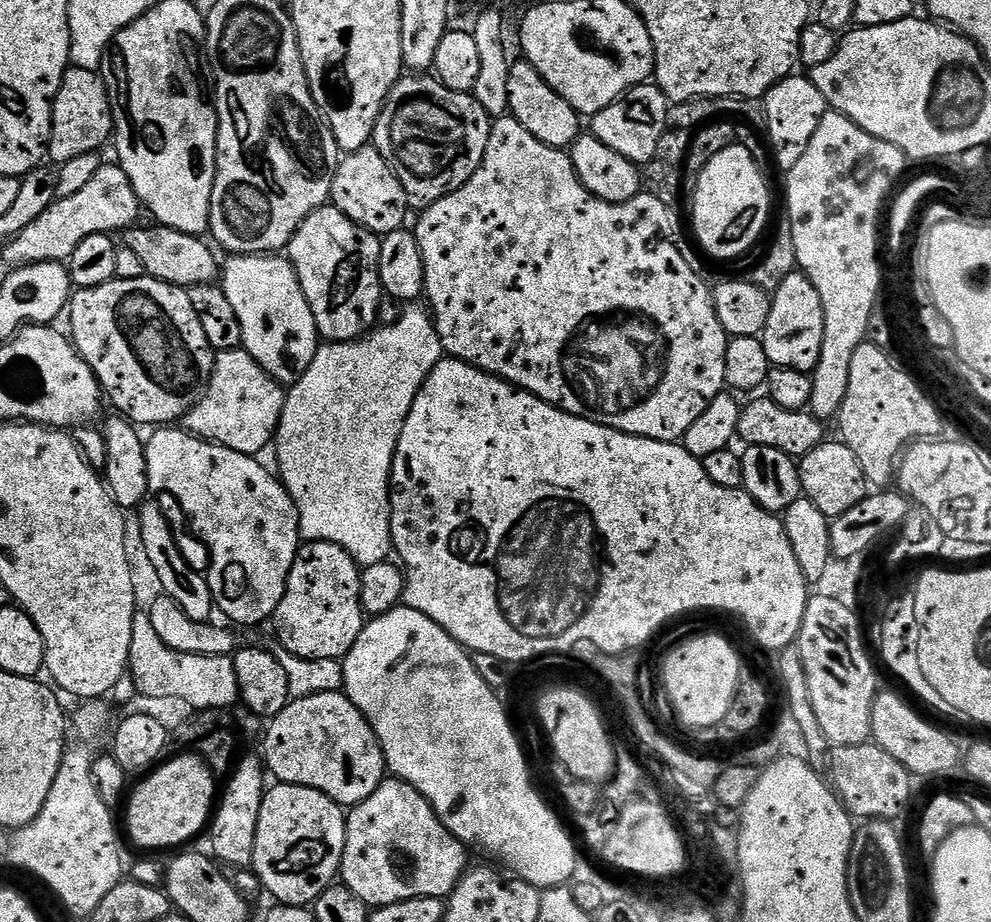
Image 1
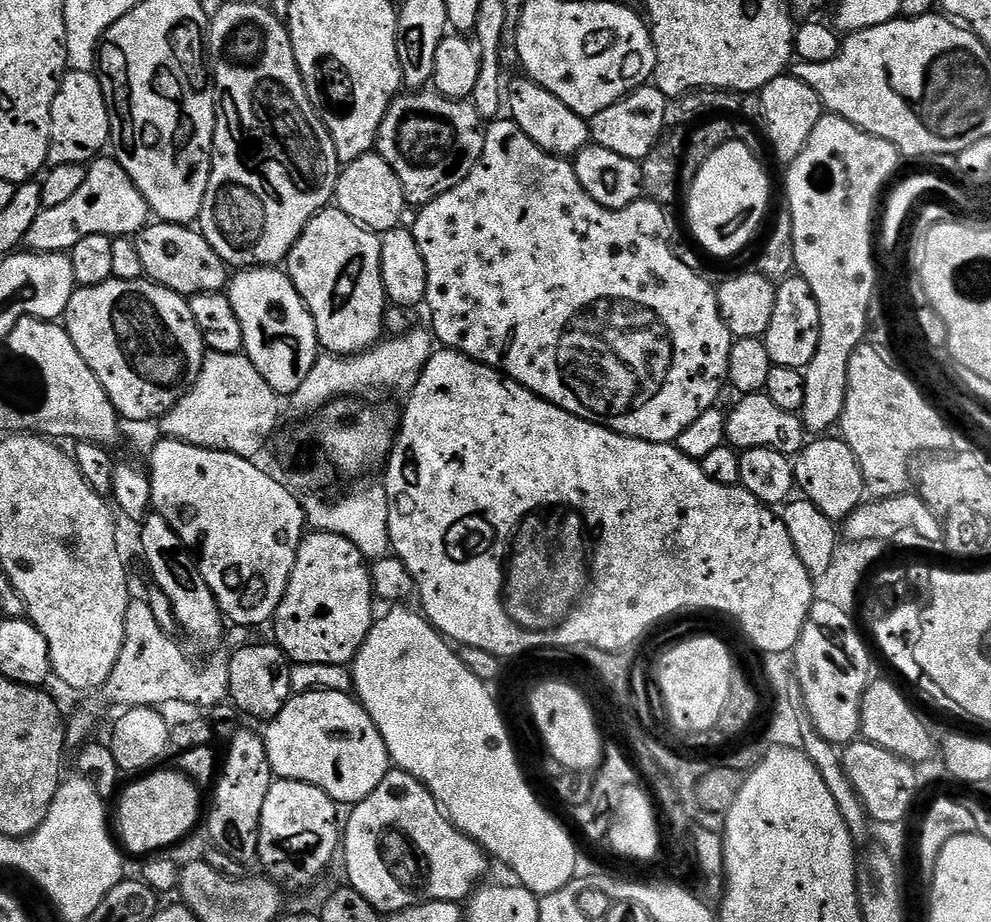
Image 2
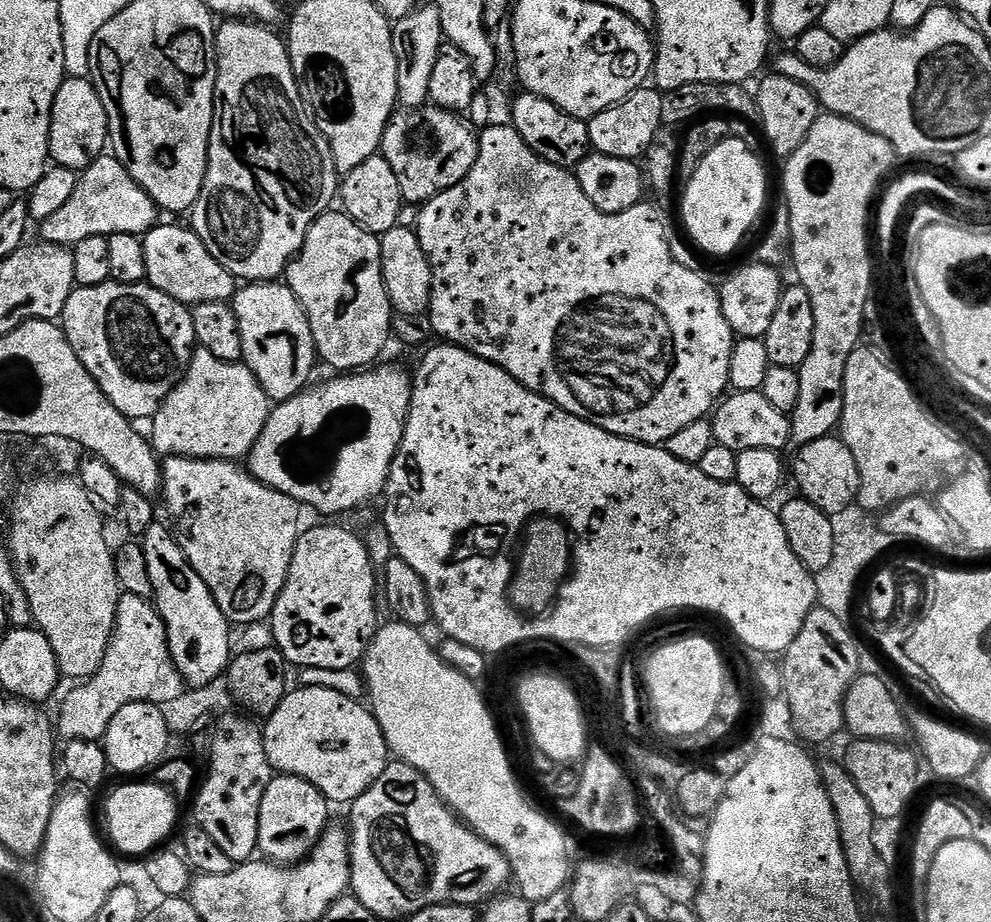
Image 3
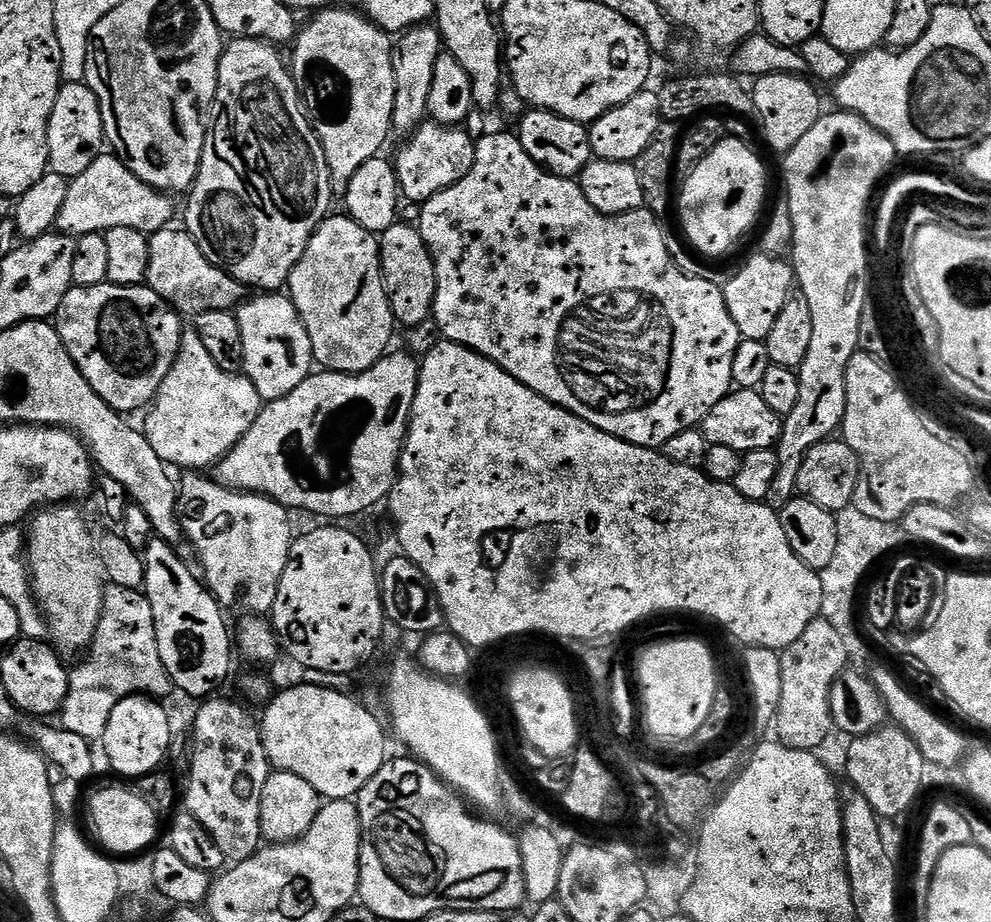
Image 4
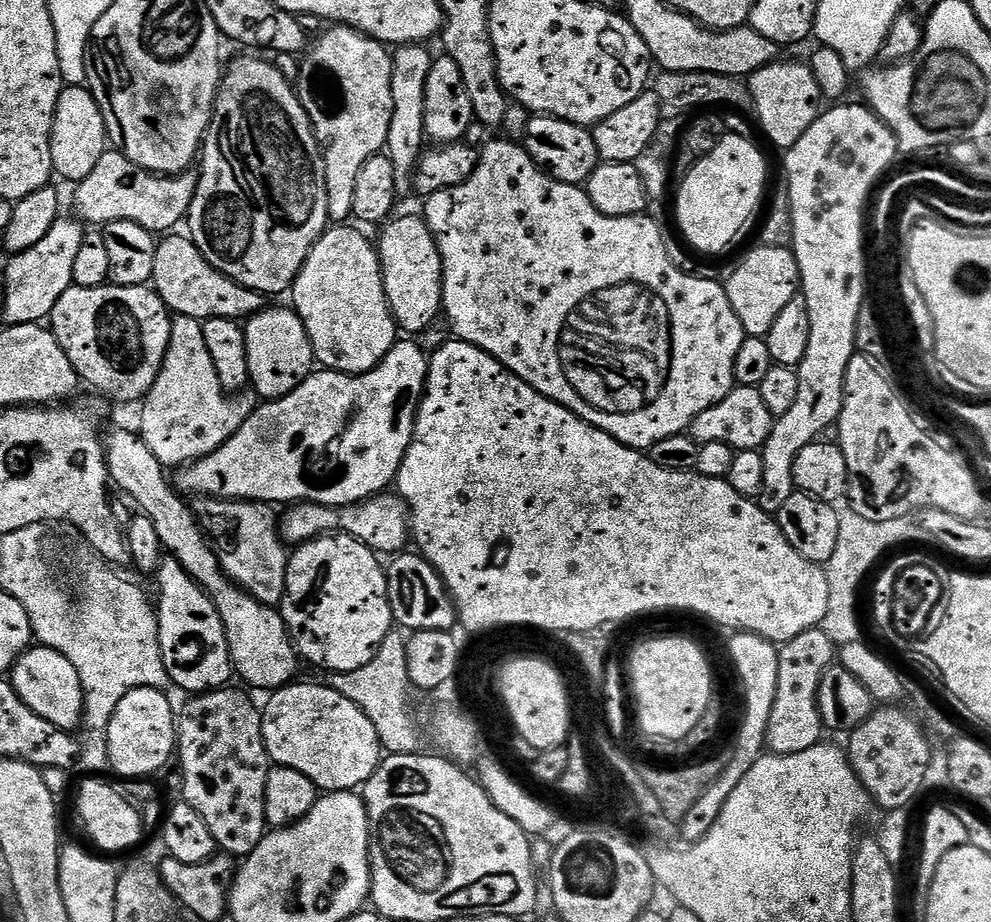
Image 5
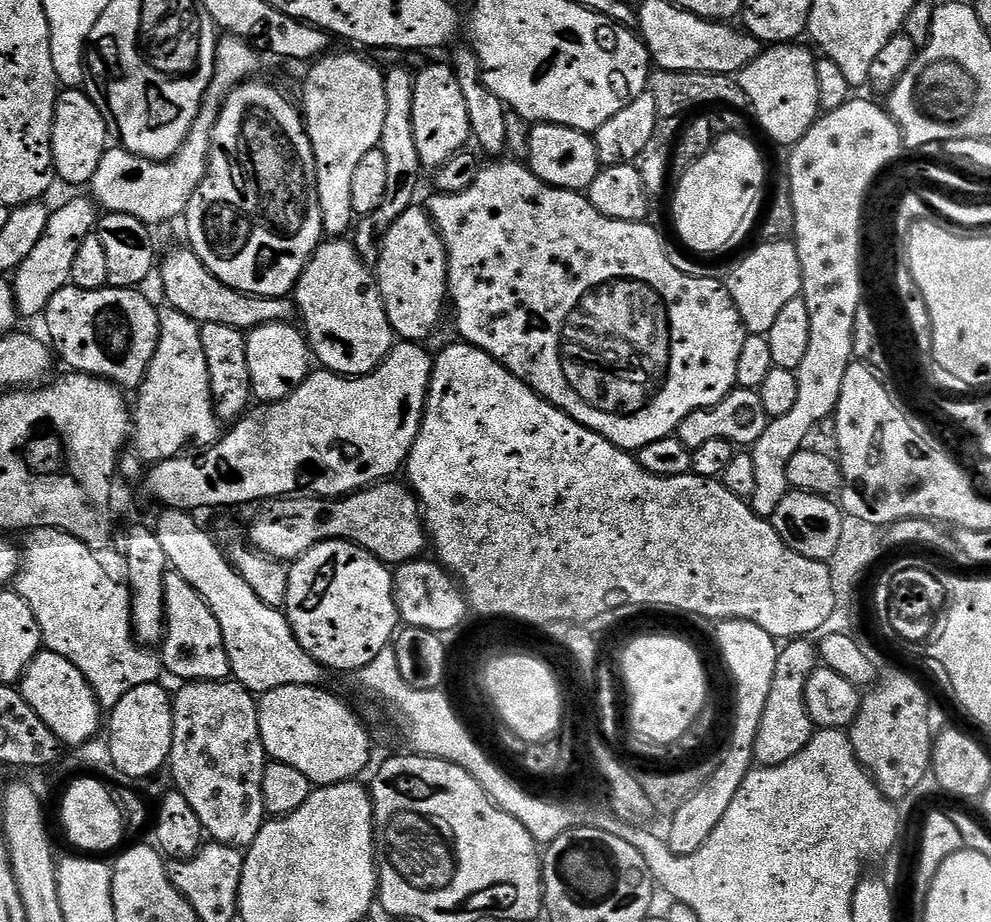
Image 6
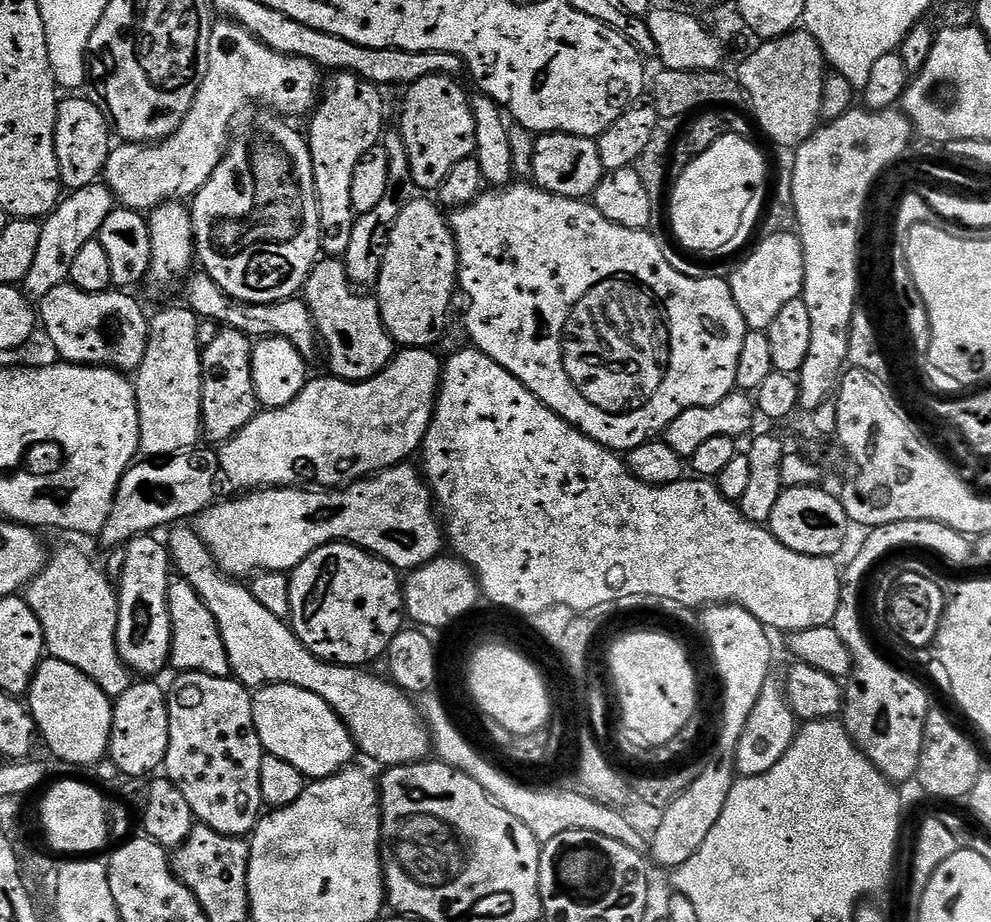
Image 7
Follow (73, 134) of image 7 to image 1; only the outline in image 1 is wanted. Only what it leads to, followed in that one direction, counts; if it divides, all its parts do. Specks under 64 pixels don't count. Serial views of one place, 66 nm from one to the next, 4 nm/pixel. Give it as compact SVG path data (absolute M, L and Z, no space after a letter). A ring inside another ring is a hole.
M69 67L62 78L62 86L52 103L52 133L48 143L47 159L59 166L70 162L70 158L82 158L82 154L100 152L103 144L113 139L112 103L108 97L108 86L97 73Z

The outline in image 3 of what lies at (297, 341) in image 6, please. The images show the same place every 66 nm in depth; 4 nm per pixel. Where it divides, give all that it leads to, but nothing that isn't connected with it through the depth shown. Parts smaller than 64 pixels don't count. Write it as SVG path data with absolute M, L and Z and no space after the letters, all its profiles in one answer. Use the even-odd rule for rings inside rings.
M248 282L237 291L231 301L232 308L240 323L242 334L243 363L247 364L254 378L259 382L272 402L294 398L309 387L312 371L318 365L314 338L310 334L310 322L306 318L303 306L284 282Z

